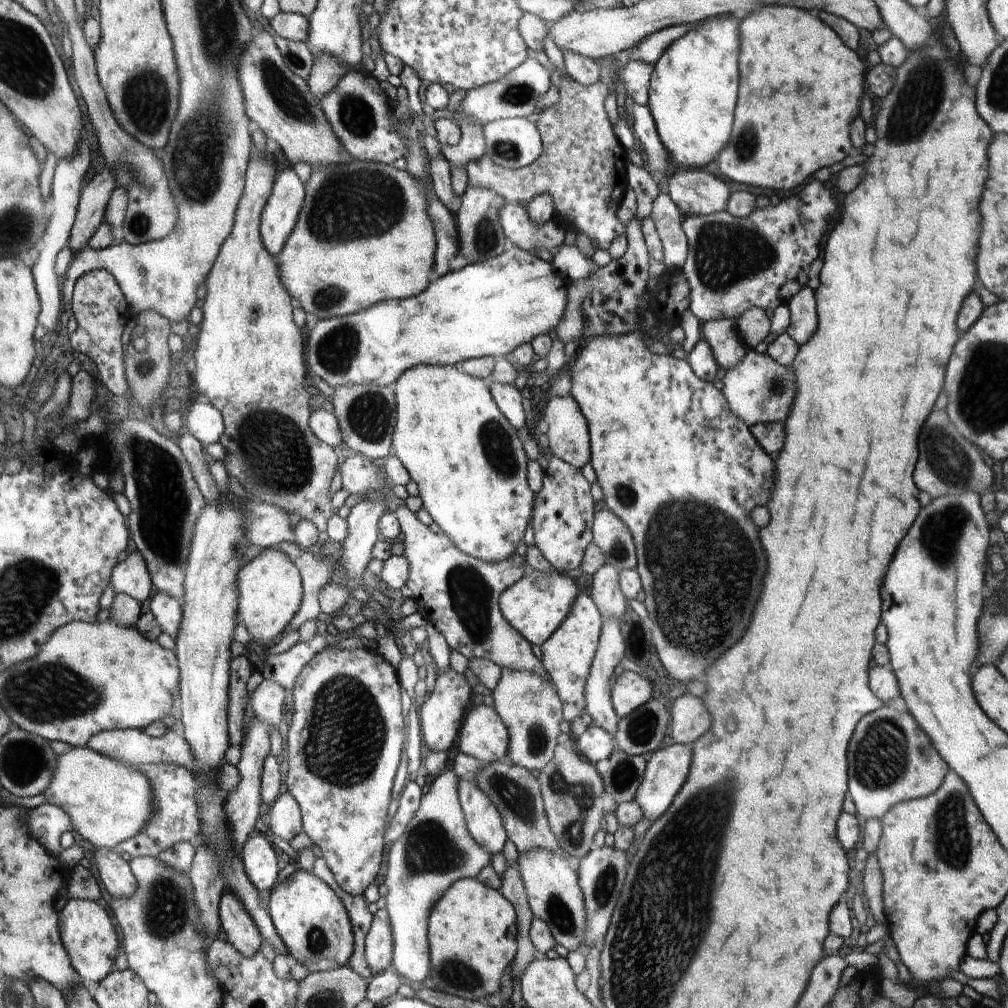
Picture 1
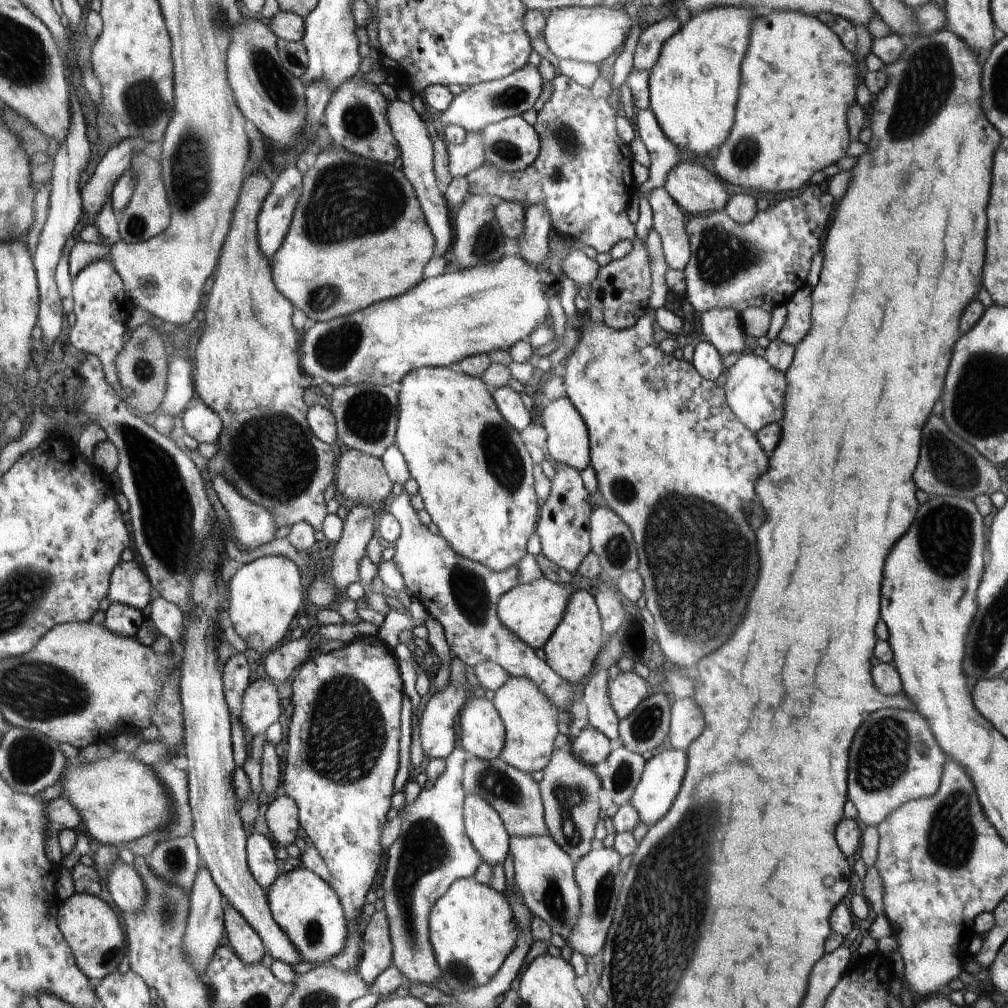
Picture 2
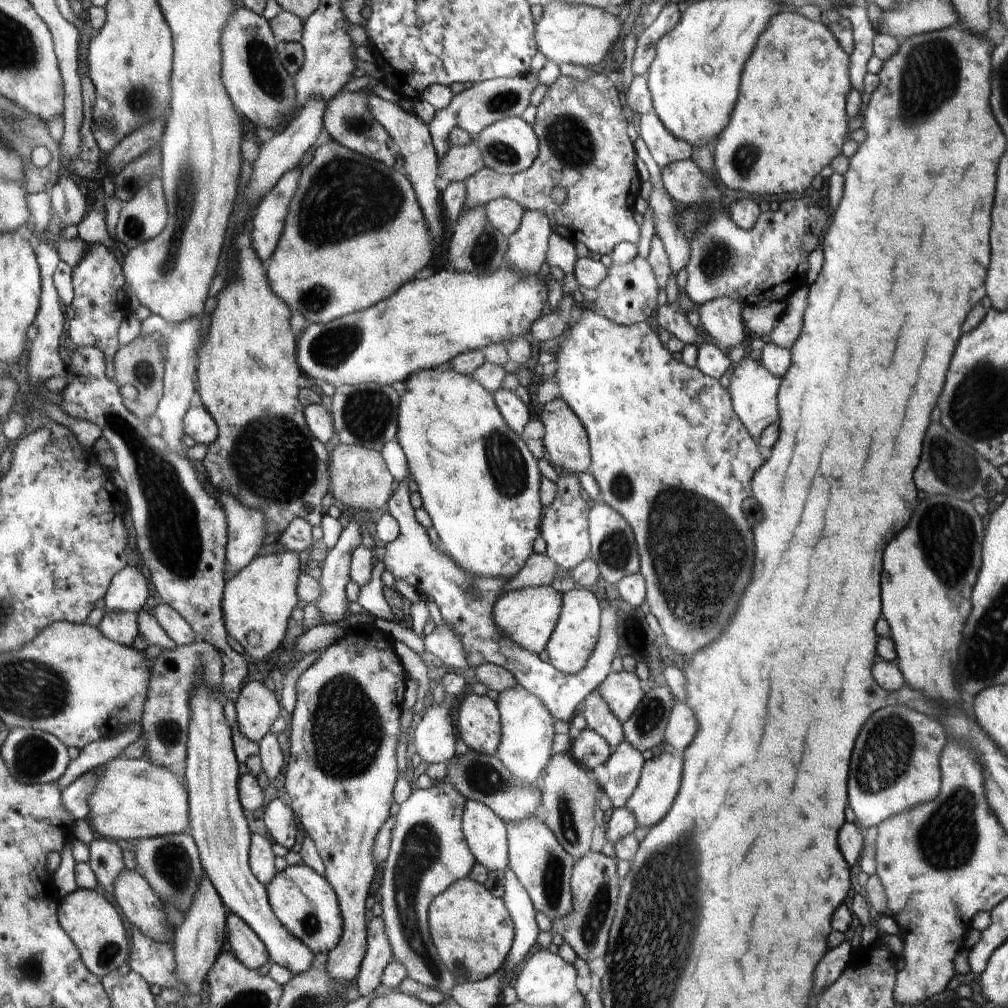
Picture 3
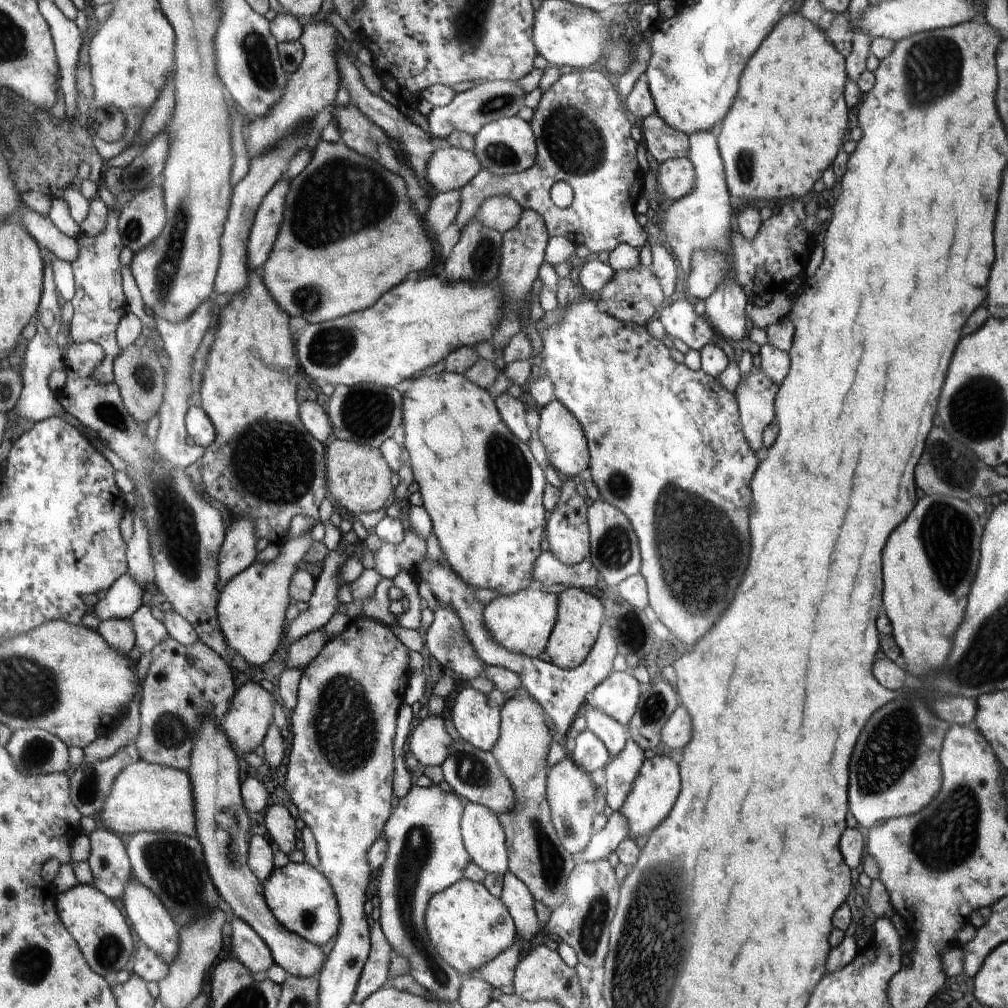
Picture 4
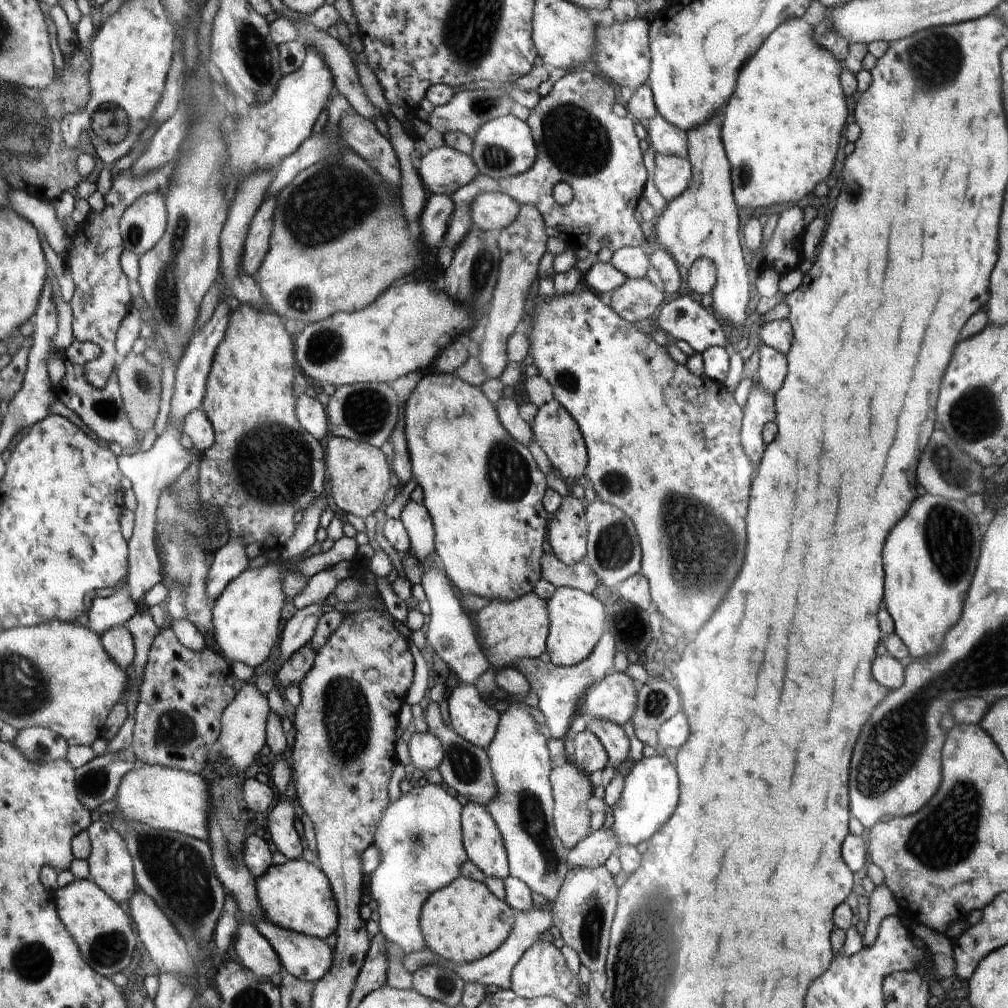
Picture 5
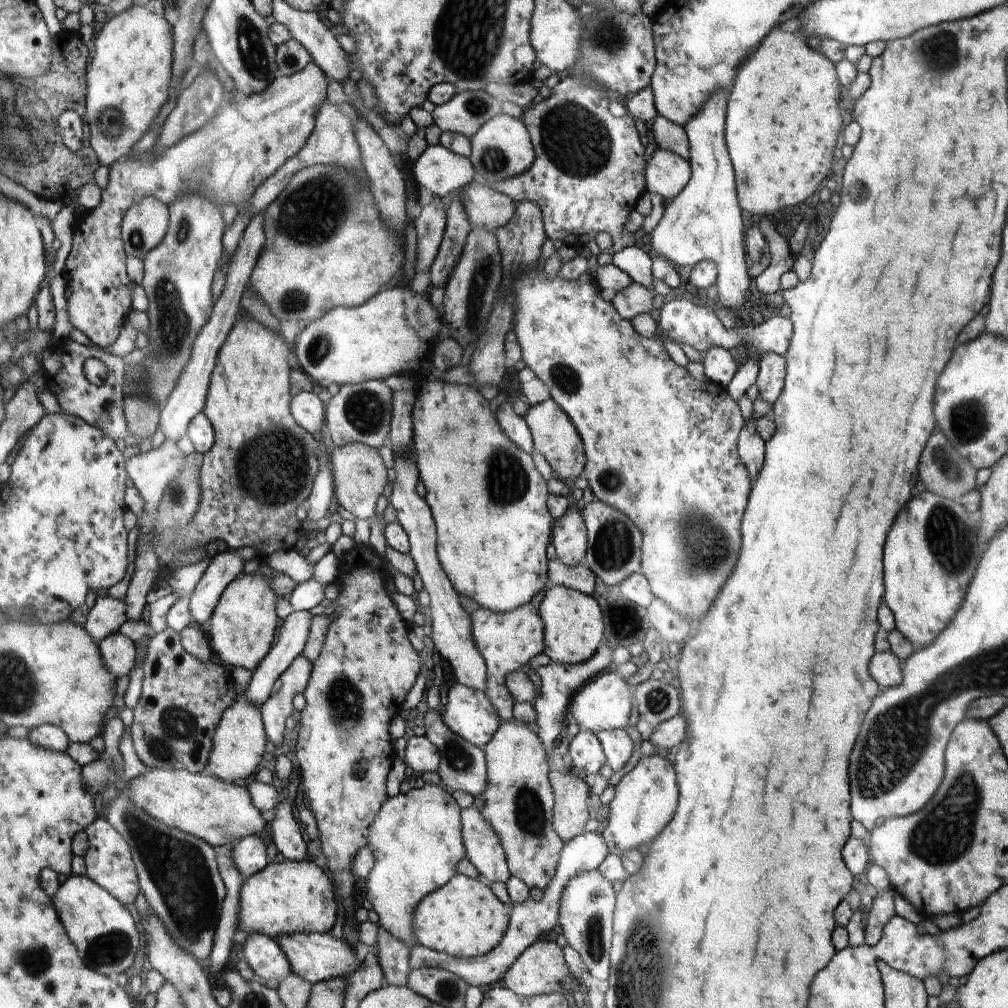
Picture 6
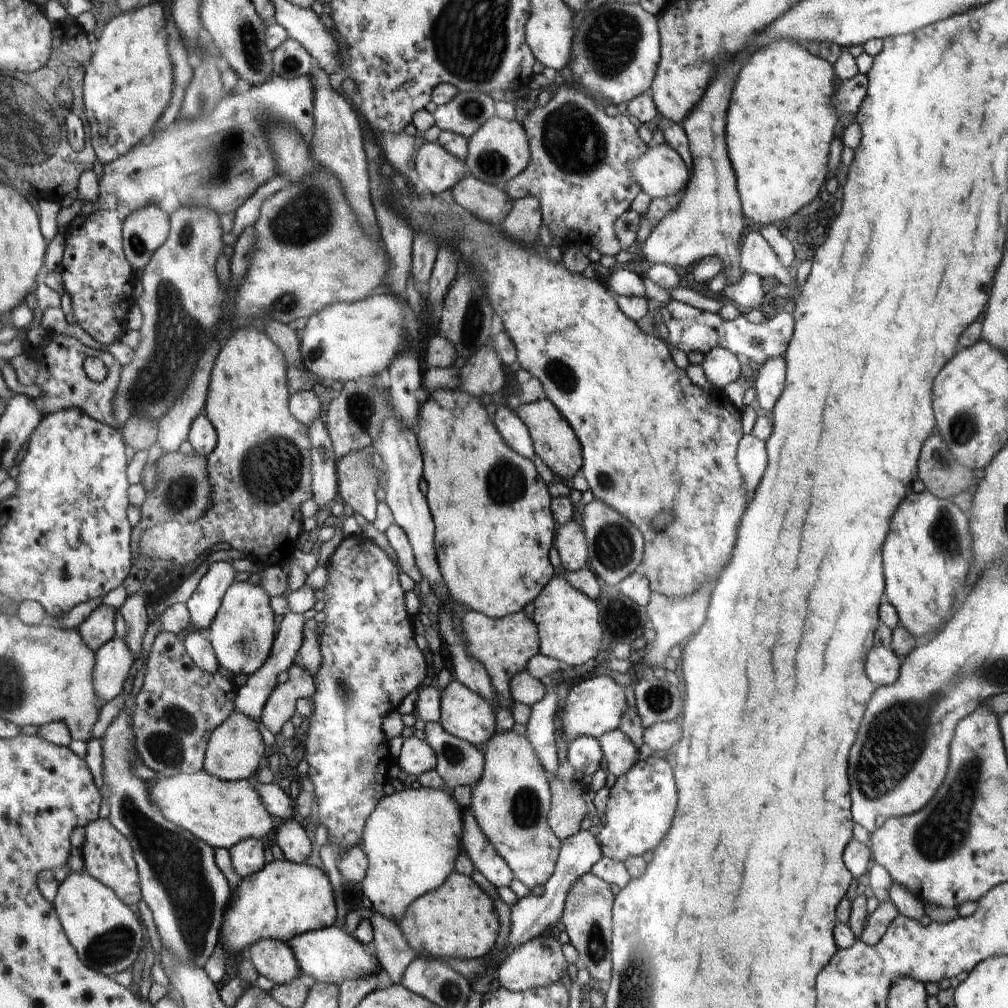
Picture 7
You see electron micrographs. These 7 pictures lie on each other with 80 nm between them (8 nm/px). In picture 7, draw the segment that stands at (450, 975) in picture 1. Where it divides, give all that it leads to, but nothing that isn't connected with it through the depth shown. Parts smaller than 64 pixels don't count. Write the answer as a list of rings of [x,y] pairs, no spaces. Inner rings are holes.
[[[456,871],[433,892],[428,892],[410,904],[408,911],[400,920],[401,932],[411,948],[422,954],[446,958],[446,960],[478,960],[489,955],[501,936],[501,920],[497,914],[497,902],[489,896],[472,876],[465,876]]]

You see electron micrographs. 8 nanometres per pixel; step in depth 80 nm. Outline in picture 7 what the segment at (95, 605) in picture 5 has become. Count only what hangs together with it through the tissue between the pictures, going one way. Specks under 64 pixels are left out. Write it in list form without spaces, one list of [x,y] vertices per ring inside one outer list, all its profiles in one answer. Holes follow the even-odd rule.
[[[102,603],[77,630],[94,652],[115,637],[114,618],[118,610]]]

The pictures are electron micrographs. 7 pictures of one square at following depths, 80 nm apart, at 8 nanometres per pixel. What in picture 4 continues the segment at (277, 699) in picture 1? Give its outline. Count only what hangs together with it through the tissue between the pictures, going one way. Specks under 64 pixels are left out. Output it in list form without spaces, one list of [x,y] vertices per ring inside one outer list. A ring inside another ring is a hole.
[[[248,682],[244,684],[233,696],[233,702],[226,712],[225,719],[221,724],[226,738],[230,744],[238,746],[238,754],[244,756],[246,753],[254,752],[260,746],[268,735],[270,724],[273,724],[273,710],[275,697],[272,693],[262,688],[260,684]]]

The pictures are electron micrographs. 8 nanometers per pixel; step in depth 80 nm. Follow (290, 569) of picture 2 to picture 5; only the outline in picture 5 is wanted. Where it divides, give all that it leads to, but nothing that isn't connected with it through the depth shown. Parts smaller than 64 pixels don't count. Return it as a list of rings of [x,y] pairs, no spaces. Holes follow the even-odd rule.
[[[327,490],[322,492],[320,496],[316,496],[306,508],[304,508],[304,518],[298,522],[297,534],[293,536],[293,540],[286,548],[286,552],[282,552],[282,560],[294,560],[301,558],[302,554],[314,546],[316,533],[319,529],[319,522],[322,512],[326,506],[331,505],[330,492]],[[269,563],[260,568],[250,568],[233,581],[215,600],[213,608],[214,640],[230,664],[242,662],[252,668],[262,665],[270,656],[280,636],[280,620],[284,606],[282,580],[288,570],[283,563]]]

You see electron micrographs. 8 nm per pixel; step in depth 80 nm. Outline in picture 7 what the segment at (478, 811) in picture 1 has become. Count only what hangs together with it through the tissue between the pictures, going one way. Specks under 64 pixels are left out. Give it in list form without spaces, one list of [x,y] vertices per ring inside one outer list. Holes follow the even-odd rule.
[[[465,809],[466,834],[462,843],[467,856],[476,869],[494,887],[508,887],[514,881],[513,870],[494,848],[489,838],[482,833],[472,812]]]

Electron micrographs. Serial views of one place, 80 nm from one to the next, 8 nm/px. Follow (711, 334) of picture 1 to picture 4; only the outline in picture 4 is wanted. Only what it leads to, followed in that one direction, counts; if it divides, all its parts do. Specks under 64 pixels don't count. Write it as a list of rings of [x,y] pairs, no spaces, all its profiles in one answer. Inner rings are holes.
[[[731,269],[731,279],[720,284],[718,290],[710,295],[709,298],[705,300],[704,304],[704,316],[717,334],[724,336],[728,342],[731,340],[740,342],[740,340],[746,336],[747,314],[744,314],[744,310],[747,310],[746,304],[748,304],[748,298],[744,296],[744,286],[733,276],[733,269]]]

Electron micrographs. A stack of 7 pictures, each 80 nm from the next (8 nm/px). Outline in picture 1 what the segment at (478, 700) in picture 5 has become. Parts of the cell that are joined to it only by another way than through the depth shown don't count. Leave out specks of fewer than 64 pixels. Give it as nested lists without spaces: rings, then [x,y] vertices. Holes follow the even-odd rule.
[[[477,701],[466,714],[458,746],[480,762],[502,761],[509,753],[509,728],[492,706]]]

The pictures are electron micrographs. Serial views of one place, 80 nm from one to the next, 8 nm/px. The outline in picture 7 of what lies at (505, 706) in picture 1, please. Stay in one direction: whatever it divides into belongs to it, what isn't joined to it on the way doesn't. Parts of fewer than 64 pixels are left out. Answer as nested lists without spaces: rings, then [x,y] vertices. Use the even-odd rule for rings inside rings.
[[[514,730],[495,734],[486,744],[482,778],[472,788],[468,809],[482,833],[530,892],[555,878],[560,858],[562,841],[552,828],[548,828],[548,808],[552,808],[552,788],[546,784],[545,766],[534,752],[528,736]]]

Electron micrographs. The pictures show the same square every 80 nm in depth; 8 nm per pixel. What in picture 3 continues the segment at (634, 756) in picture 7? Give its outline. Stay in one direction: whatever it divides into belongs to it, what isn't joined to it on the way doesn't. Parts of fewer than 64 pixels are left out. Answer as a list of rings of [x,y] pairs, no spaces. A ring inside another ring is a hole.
[[[600,690],[594,691],[584,706],[583,714],[588,723],[587,729],[594,730],[598,736],[602,736],[612,752],[616,750],[625,739],[624,725],[610,712]]]

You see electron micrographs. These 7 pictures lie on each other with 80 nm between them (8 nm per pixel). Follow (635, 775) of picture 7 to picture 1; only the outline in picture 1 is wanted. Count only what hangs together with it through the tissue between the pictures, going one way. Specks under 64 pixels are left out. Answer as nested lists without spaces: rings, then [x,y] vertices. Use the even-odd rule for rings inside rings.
[[[680,743],[670,744],[668,747],[659,748],[658,752],[652,753],[650,760],[646,763],[645,775],[634,798],[634,801],[642,807],[644,817],[654,822],[670,808],[674,797],[682,788],[682,784],[686,782],[686,776],[690,772],[690,764],[692,764],[692,754],[691,745]]]

